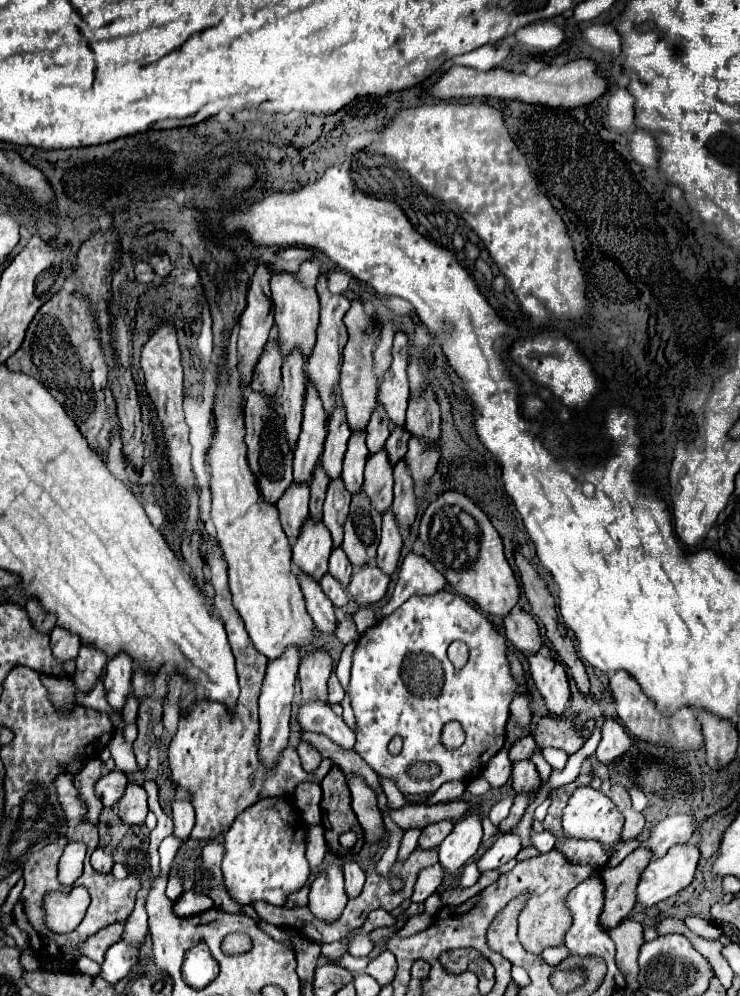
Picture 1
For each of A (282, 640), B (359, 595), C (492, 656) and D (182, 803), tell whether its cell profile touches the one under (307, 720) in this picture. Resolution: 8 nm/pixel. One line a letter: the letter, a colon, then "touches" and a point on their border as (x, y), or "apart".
A: apart
B: apart
C: touches (355, 738)
D: apart

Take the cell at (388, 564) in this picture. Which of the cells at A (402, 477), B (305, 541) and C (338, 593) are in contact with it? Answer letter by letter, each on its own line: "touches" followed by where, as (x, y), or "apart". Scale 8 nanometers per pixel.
A: touches (393, 517)
B: apart
C: apart

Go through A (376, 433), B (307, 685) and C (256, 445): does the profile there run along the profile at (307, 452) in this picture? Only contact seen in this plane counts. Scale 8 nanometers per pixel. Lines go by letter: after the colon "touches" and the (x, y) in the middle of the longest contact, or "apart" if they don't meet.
A: apart
B: apart
C: touches (292, 465)

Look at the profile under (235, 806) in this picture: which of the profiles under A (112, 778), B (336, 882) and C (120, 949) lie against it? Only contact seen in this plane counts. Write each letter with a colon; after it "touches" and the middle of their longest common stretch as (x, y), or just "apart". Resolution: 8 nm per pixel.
A: apart
B: apart
C: apart

